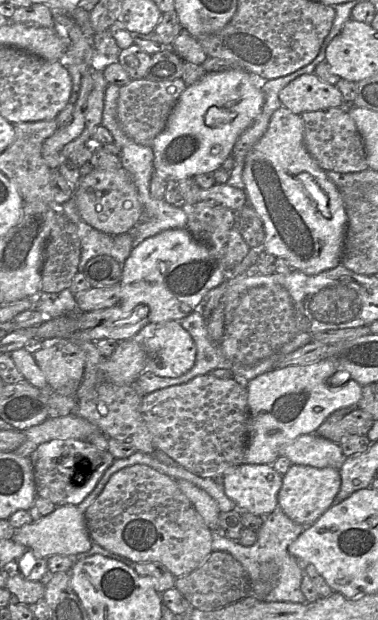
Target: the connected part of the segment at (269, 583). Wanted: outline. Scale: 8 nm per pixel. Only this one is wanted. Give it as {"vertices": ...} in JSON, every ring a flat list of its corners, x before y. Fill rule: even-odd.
{"vertices":[[279,507,264,516,257,531,257,540,251,546,243,546,238,541,224,537,219,529,212,531,213,551,231,554,246,570,251,581,251,595,269,602,304,603,306,599,301,591,302,569,308,563,298,561,289,551,288,546,307,526,290,519]]}

